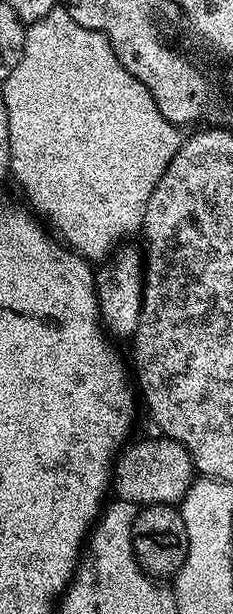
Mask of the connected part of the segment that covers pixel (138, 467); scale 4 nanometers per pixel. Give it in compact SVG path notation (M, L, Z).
M159 439L144 440L141 444L129 443L115 457L114 467L110 473L110 488L114 496L116 492L117 501L133 506L149 504L176 506L184 499L186 490L190 490L194 479L192 456L178 441Z

